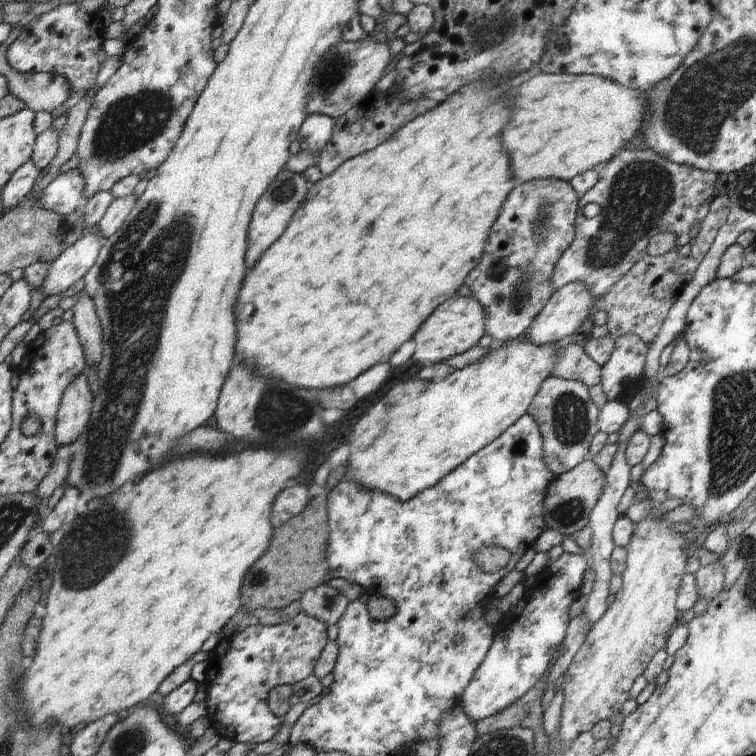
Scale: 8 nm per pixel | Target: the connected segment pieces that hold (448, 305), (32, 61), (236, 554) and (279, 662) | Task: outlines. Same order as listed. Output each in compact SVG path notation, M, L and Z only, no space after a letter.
M456 293L452 298L440 304L414 333L416 348L411 356L412 360L433 365L470 350L484 336L485 320L486 312L474 296L464 297Z
M77 3L60 4L21 30L10 44L6 60L16 72L57 74L68 79L72 92L87 92L96 84L101 63L96 56L103 48L105 30L99 12L90 14Z
M246 448L230 456L226 452L222 452L220 456L198 452L168 459L166 466L152 470L144 478L140 478L128 494L122 494L122 490L118 490L110 494L106 500L102 500L103 497L90 500L87 511L76 516L60 544L55 548L56 565L52 586L44 595L46 615L41 618L40 638L36 642L34 658L30 659L30 666L24 670L18 682L20 702L24 704L28 722L34 728L48 728L54 724L72 728L78 724L90 724L103 716L138 706L146 702L178 666L189 662L196 652L202 650L202 644L212 634L220 633L230 622L230 618L241 609L241 588L244 576L250 570L250 566L262 558L268 550L274 529L268 520L270 506L274 504L276 496L287 487L287 484L293 483L298 476L304 458L306 458L304 448L298 448L298 452L296 448L288 448L284 452L266 450L266 448Z
M302 612L274 626L248 626L242 632L224 637L210 652L205 673L205 689L207 692L206 716L211 721L215 732L222 739L230 739L235 743L258 744L272 740L279 732L282 719L272 714L268 706L268 693L280 685L293 685L313 674L316 661L328 644L328 626L318 618Z

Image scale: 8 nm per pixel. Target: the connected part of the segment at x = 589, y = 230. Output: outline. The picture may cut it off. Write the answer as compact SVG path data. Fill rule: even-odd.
M652 149L648 150L621 150L610 162L605 162L597 169L598 182L586 194L580 197L578 216L576 216L576 230L573 243L566 248L566 252L560 256L554 274L550 276L550 282L554 291L560 290L566 284L572 282L584 282L590 290L590 294L597 300L604 296L620 278L632 270L632 267L642 260L647 253L648 242L653 236L661 232L669 232L676 235L678 247L684 248L691 242L690 231L698 222L698 208L706 200L710 200L716 180L719 174L704 172L693 166L679 165L668 160ZM589 203L600 206L600 213L587 218L582 209Z

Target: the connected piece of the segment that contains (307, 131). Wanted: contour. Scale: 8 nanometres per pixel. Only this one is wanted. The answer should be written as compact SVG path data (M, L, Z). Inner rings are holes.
M316 113L307 115L297 138L301 150L308 150L308 152L323 150L332 136L334 126L336 126L335 119L330 116Z

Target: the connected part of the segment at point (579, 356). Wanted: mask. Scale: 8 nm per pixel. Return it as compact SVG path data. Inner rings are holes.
M558 344L556 366L552 377L580 381L588 388L596 386L601 381L601 366L596 364L578 344Z

